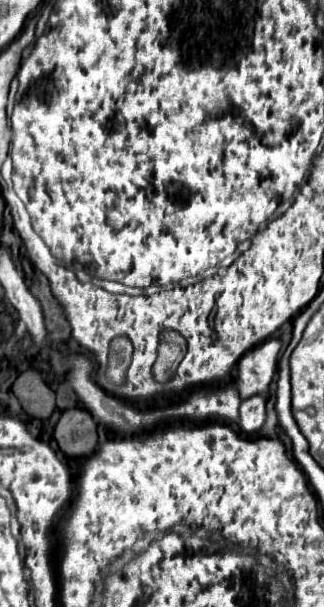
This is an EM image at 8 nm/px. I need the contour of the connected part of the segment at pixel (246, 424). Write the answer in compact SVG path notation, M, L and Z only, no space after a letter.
M251 396L241 402L239 408L239 426L245 434L257 434L266 419L265 396Z

